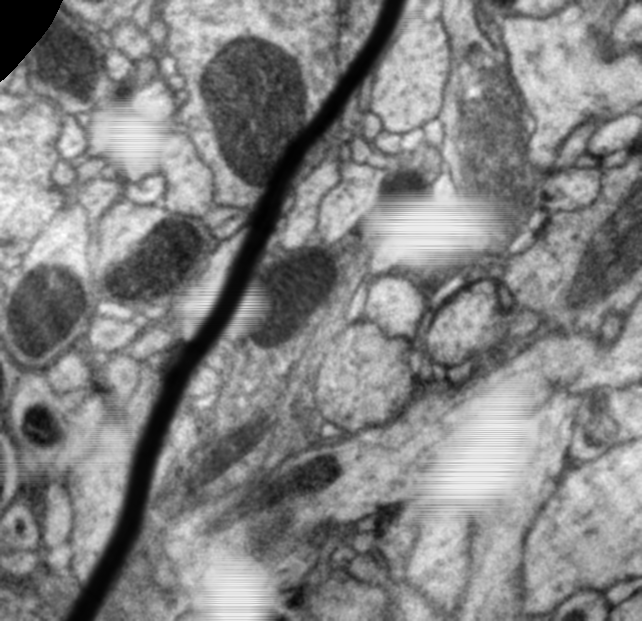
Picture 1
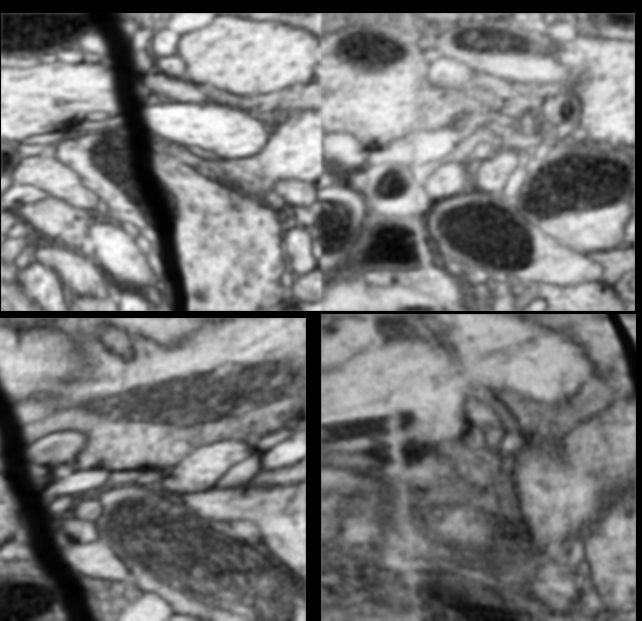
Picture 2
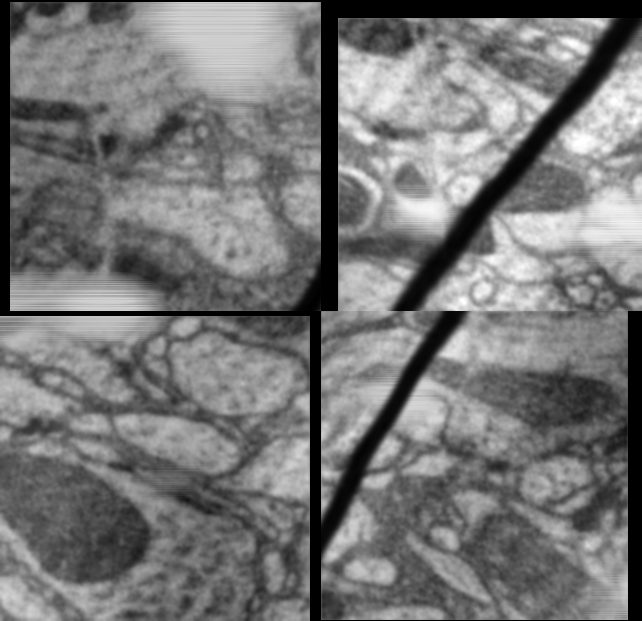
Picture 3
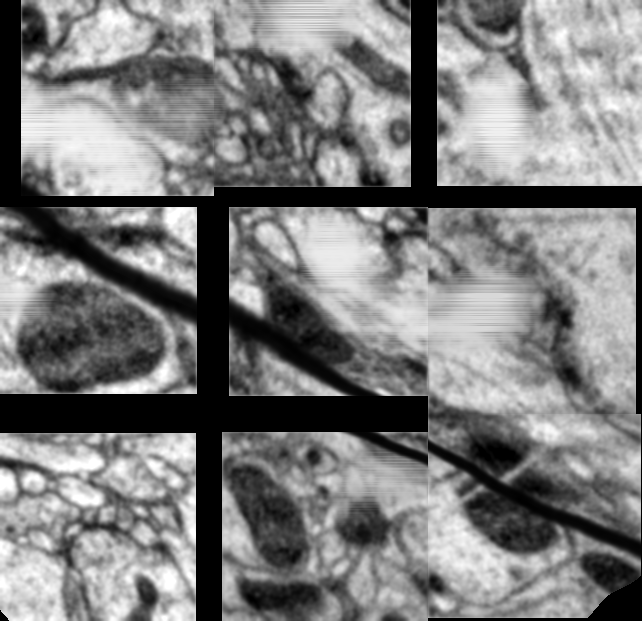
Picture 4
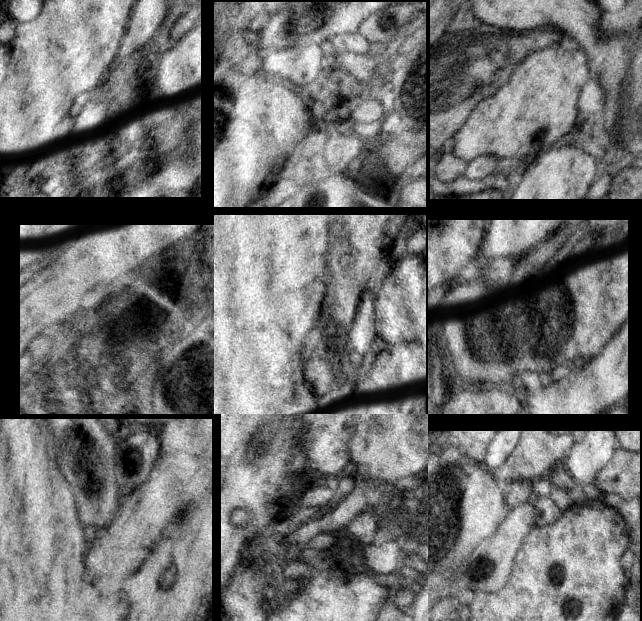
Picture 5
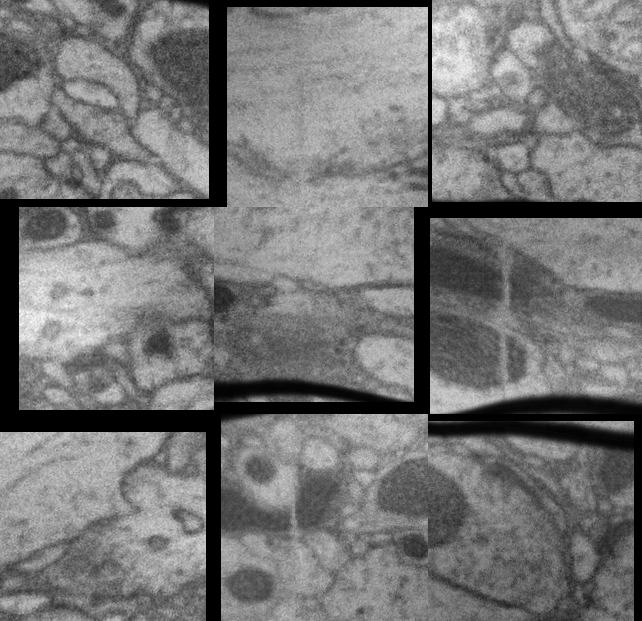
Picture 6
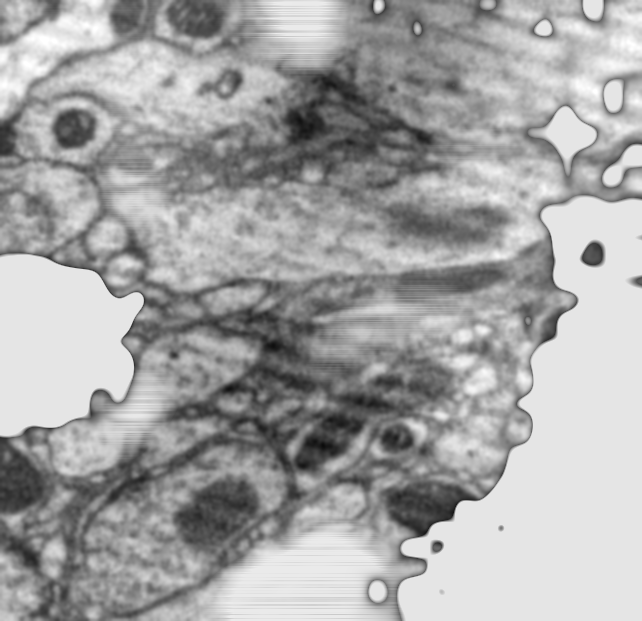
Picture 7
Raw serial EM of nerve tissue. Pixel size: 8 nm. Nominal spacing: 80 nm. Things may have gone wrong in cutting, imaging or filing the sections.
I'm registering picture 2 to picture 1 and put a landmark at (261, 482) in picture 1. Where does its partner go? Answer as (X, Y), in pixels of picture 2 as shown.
(494, 572)

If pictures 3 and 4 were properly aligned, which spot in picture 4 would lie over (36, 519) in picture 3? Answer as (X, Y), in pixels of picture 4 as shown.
(104, 362)

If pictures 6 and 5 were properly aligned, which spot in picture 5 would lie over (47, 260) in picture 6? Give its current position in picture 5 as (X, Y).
(159, 486)

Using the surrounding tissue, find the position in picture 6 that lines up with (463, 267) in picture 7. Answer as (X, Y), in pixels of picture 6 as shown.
(608, 293)

